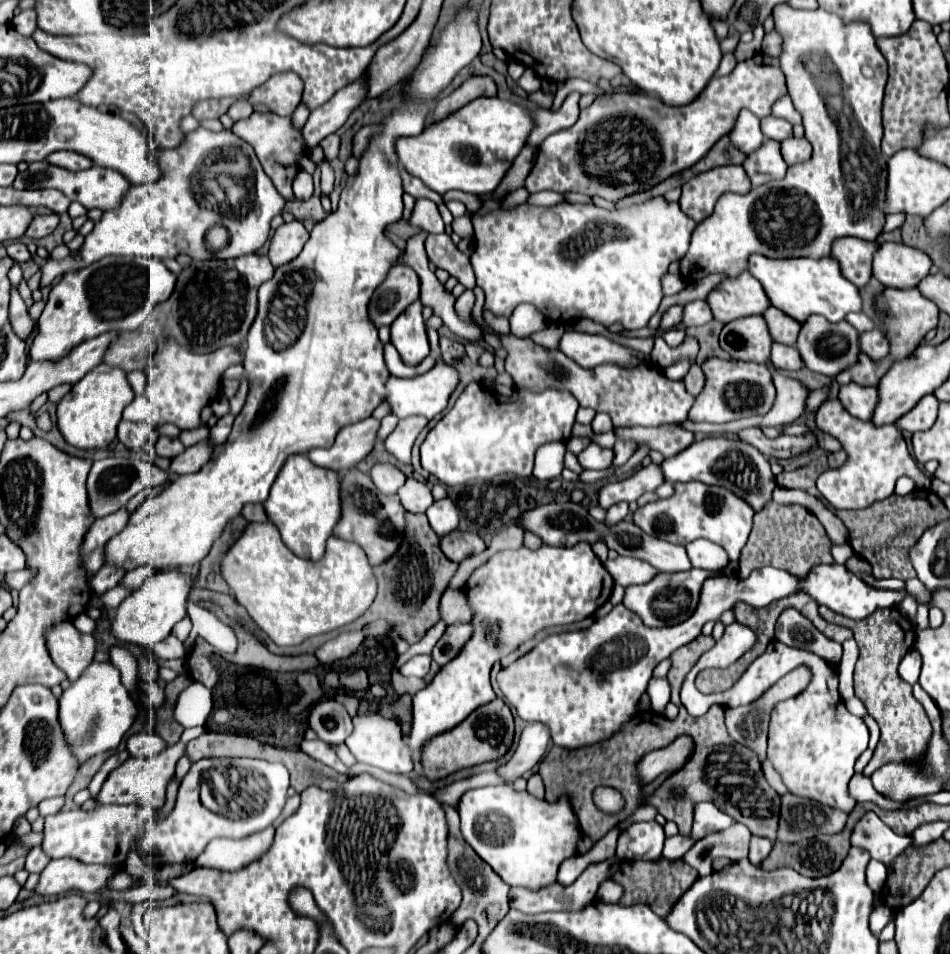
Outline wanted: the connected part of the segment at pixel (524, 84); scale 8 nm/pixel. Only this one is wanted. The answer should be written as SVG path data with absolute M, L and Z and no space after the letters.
M527 68L525 70L525 74L515 82L515 80L509 80L509 86L513 88L513 86L521 86L525 92L537 92L539 90L539 86L541 86L541 78L531 70L531 68Z

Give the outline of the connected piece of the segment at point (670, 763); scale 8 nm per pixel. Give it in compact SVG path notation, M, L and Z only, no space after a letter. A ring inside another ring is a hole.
M679 736L675 742L671 742L665 748L649 752L641 762L639 762L639 776L641 780L653 782L655 776L663 774L665 770L679 770L685 766L685 762L693 754L693 740L691 736Z

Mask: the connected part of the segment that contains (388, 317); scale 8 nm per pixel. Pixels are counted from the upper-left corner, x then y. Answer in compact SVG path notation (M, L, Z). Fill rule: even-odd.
M405 264L393 266L387 278L377 286L369 304L369 316L379 328L391 324L411 302L419 298L419 276Z

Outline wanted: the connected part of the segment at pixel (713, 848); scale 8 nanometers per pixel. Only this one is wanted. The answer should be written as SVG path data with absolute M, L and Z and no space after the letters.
M735 822L731 824L731 828L723 832L713 832L711 836L697 840L691 846L691 850L683 856L683 860L689 866L693 866L699 874L709 874L713 870L711 868L713 856L728 855L733 862L747 858L749 840L751 840L749 828Z

